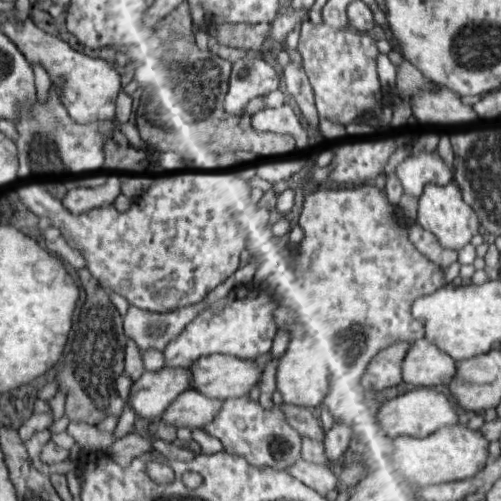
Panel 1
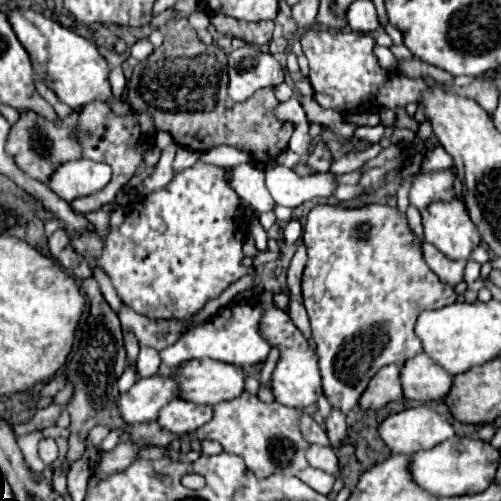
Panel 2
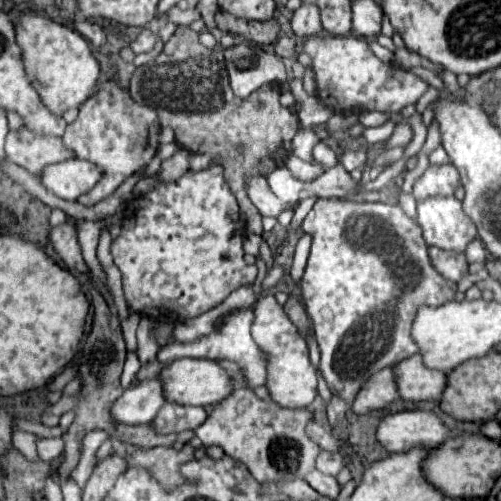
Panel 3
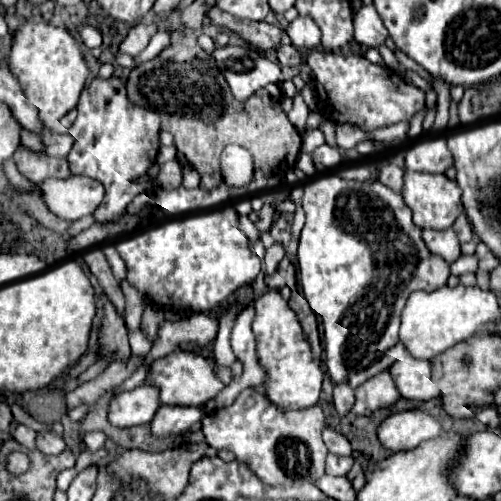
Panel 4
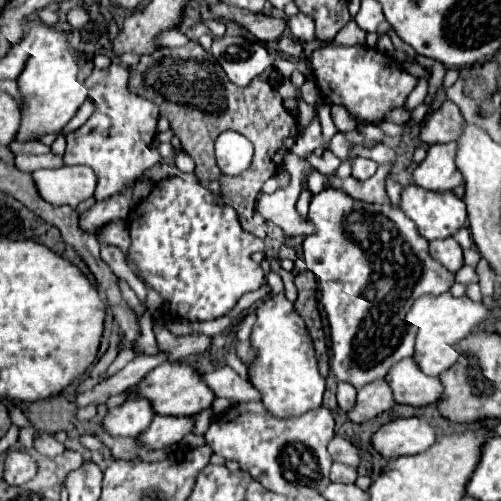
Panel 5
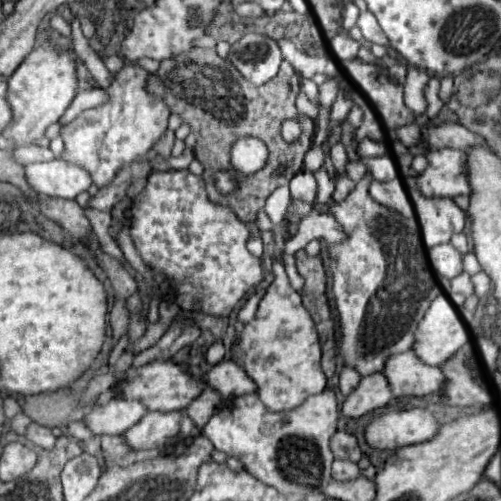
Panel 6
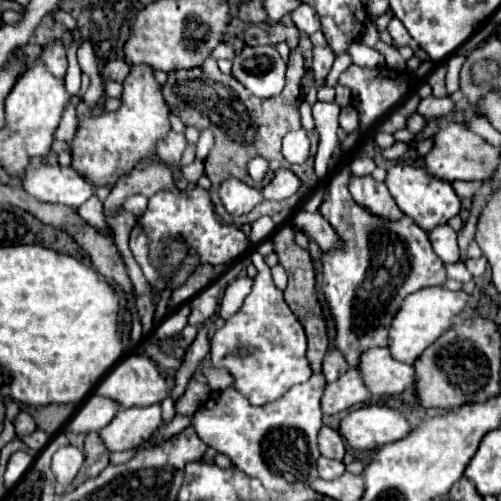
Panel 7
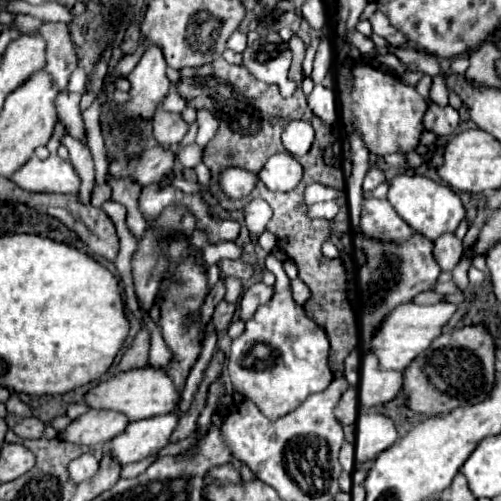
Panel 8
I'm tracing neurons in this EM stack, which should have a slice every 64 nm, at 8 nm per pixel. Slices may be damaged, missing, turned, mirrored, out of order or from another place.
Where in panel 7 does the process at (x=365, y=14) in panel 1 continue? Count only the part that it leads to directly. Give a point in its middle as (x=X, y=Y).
(x=402, y=36)

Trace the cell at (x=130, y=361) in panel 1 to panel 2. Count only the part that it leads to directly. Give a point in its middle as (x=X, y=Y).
(x=131, y=340)

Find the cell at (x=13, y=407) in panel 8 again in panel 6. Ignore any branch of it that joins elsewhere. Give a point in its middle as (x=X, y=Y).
(x=21, y=421)

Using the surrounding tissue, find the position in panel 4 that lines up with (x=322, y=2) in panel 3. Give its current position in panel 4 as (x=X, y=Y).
(x=318, y=8)

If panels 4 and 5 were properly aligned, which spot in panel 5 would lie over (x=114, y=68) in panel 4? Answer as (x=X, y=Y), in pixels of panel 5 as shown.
(x=112, y=62)

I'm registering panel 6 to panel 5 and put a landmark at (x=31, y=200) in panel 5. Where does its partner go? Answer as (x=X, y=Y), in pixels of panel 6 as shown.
(x=29, y=193)

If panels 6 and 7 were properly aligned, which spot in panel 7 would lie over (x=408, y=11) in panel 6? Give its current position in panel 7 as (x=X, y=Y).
(x=431, y=14)

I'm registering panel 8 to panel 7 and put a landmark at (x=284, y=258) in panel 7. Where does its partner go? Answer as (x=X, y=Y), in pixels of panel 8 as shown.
(x=304, y=265)

